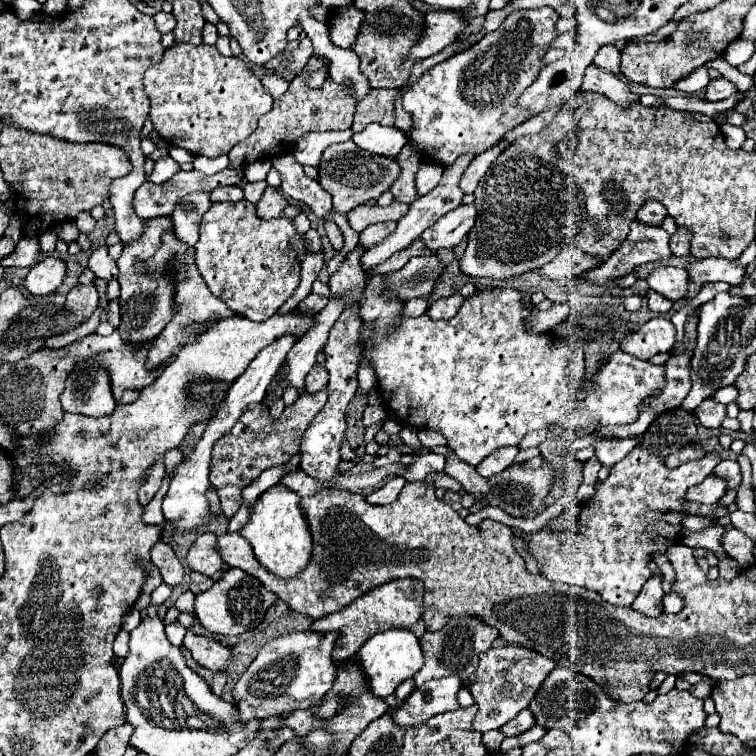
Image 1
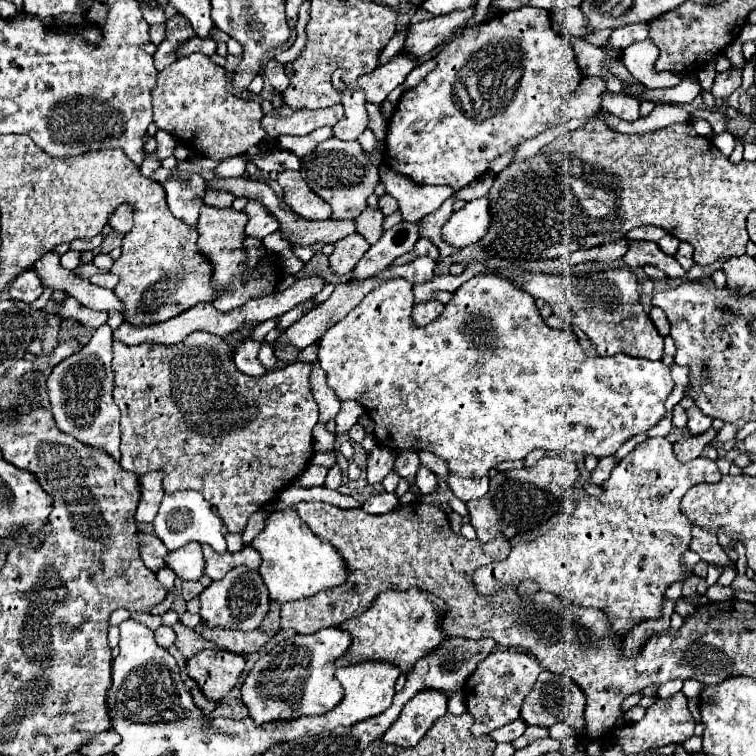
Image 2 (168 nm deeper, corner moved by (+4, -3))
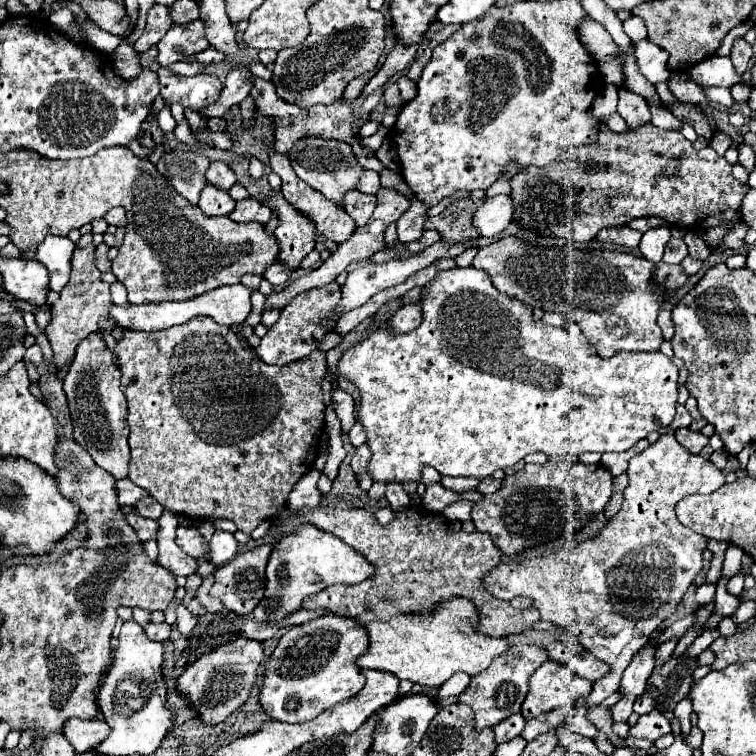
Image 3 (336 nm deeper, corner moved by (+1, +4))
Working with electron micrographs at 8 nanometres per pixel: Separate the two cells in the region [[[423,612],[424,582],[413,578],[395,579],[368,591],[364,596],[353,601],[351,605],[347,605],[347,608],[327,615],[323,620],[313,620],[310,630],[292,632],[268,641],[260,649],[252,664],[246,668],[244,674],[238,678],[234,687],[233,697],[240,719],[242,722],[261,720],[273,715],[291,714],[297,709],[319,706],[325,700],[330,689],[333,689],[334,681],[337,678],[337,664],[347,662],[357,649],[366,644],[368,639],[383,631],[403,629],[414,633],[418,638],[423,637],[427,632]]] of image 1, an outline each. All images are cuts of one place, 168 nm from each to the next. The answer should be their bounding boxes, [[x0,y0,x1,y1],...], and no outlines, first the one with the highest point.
[[310,578,427,664],[233,631,340,722]]

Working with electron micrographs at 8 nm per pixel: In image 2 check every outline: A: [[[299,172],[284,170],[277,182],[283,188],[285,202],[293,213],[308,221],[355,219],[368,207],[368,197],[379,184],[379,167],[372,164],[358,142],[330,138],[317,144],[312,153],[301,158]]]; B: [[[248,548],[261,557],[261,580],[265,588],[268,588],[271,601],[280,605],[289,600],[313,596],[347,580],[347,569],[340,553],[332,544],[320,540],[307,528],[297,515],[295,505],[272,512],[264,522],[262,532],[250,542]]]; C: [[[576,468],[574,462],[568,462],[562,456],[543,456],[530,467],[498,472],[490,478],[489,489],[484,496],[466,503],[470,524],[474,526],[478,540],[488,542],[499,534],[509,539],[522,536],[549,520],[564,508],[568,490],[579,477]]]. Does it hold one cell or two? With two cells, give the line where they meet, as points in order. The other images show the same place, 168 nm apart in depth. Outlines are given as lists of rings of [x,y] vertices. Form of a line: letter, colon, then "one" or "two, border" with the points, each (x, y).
A: two, border (299, 171), (307, 185), (328, 204), (331, 218)
B: one
C: one

